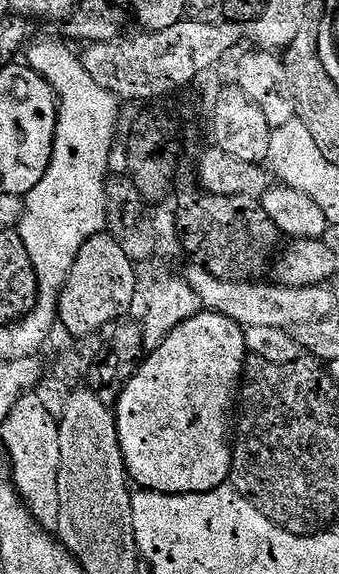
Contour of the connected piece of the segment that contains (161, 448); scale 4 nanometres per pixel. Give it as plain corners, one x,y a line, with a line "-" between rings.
204,311
198,313
193,319
181,323
161,347
150,350
144,356
139,370
129,379
129,383
118,393
119,406
114,406
115,423
145,423
145,461
133,467
127,467
127,476
132,482
139,484
138,488
153,493
207,493
211,489
228,484
231,475
231,451
233,448
233,410
237,405
237,394
243,379
243,367
247,364
248,351
245,347
244,328
233,319
220,313

